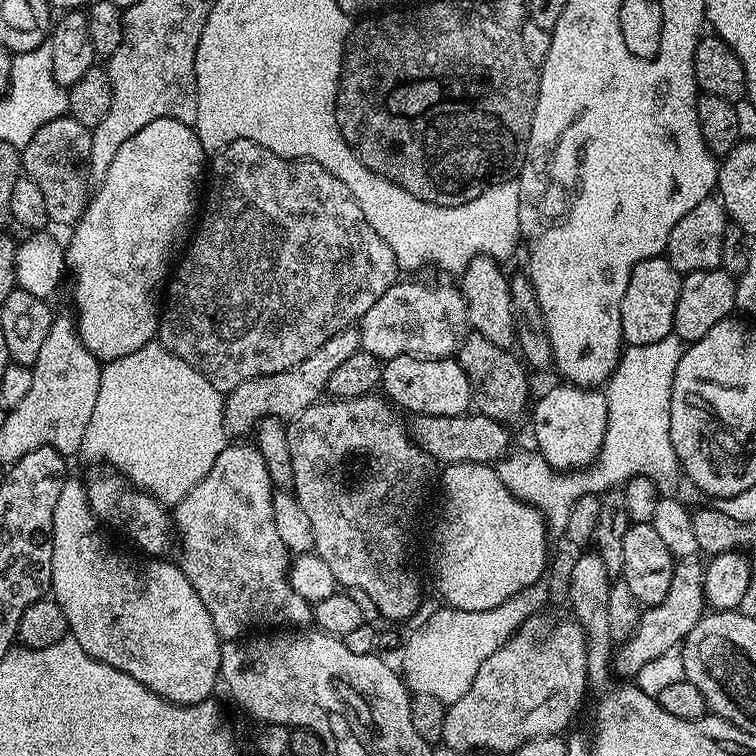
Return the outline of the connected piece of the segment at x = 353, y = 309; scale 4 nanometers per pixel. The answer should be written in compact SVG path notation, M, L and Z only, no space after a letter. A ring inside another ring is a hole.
M230 142L211 157L210 179L206 184L206 207L199 213L198 223L167 282L166 299L159 313L158 340L166 350L182 358L182 362L194 366L194 370L198 370L198 374L202 374L210 386L227 394L250 378L269 376L301 364L310 354L314 354L314 350L334 338L334 334L353 327L361 320L366 310L370 310L370 306L374 306L374 302L378 302L378 298L382 298L382 294L386 294L386 290L397 283L396 275L398 269L394 250L390 250L378 230L366 222L366 214L362 214L362 206L354 194L350 194L350 190L346 190L346 186L338 182L330 170L318 166L318 162L313 160L287 160L284 156L258 146L258 142Z

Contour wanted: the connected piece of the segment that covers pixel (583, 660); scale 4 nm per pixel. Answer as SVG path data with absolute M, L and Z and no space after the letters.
M533 614L528 617L526 622L522 622L522 626L513 632L512 636L498 650L494 650L494 654L490 654L490 658L486 658L486 662L482 662L478 666L478 674L474 674L474 682L470 682L470 690L466 690L466 694L462 694L462 698L452 700L447 705L444 713L444 734L442 744L448 748L453 748L456 752L472 752L475 748L489 748L492 752L512 752L515 753L523 744L531 740L537 740L543 736L559 736L565 730L564 727L571 722L576 716L576 711L580 708L580 702L584 698L584 691L588 688L588 675L590 669L588 666L588 638L584 635L584 628L581 624L577 624L575 619L556 621L552 616L540 616L541 614Z

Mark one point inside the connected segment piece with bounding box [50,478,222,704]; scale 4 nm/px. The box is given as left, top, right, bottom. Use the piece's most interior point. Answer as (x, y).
(141, 616)

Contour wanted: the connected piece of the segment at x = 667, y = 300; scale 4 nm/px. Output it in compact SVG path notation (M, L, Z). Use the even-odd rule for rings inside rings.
M667 255L646 258L634 266L630 282L626 282L626 295L622 298L622 334L625 345L650 346L650 342L662 342L673 335L674 306L678 306L678 290L682 274L670 266Z

